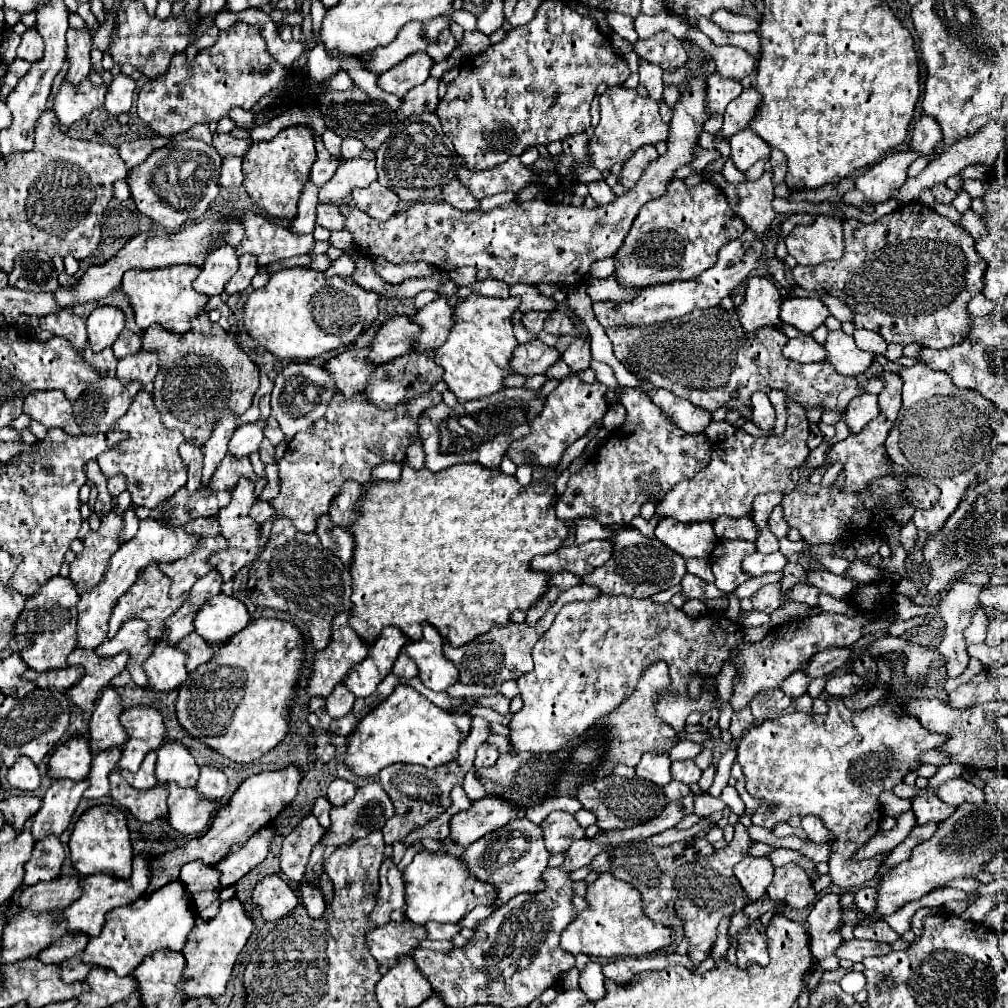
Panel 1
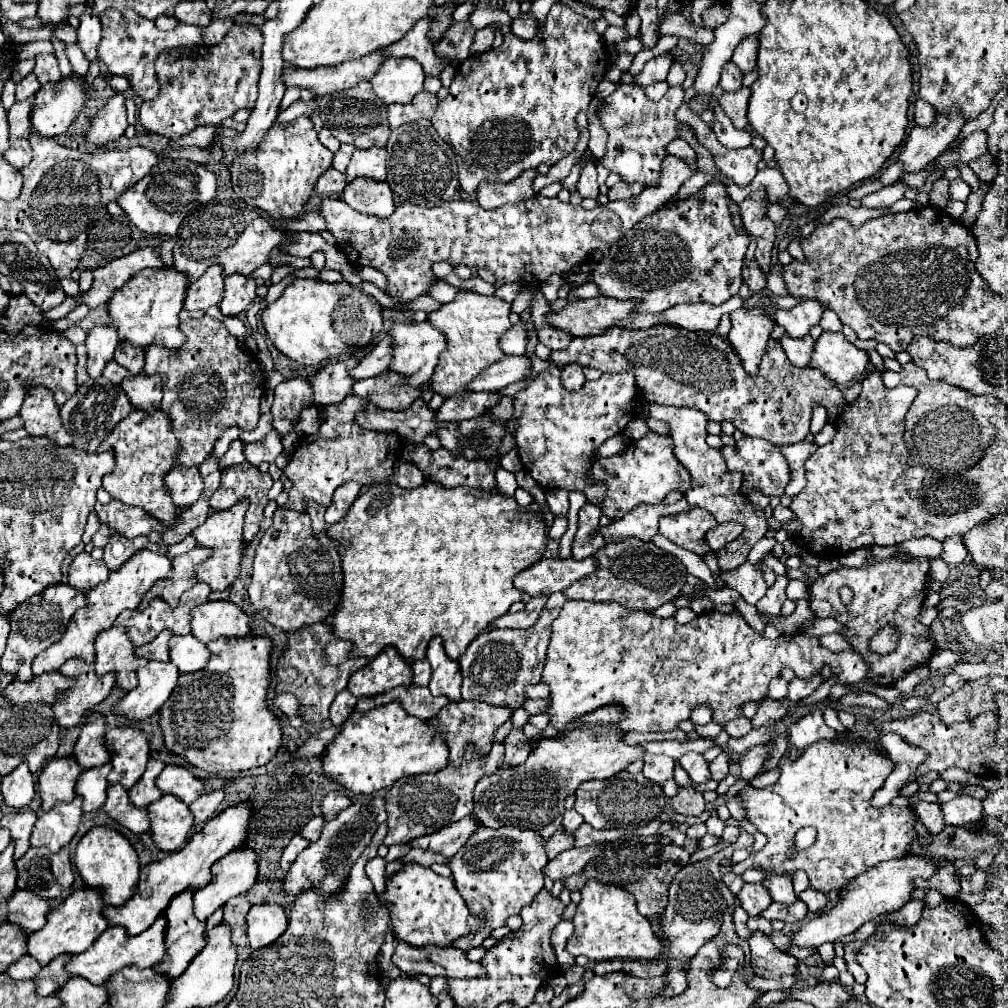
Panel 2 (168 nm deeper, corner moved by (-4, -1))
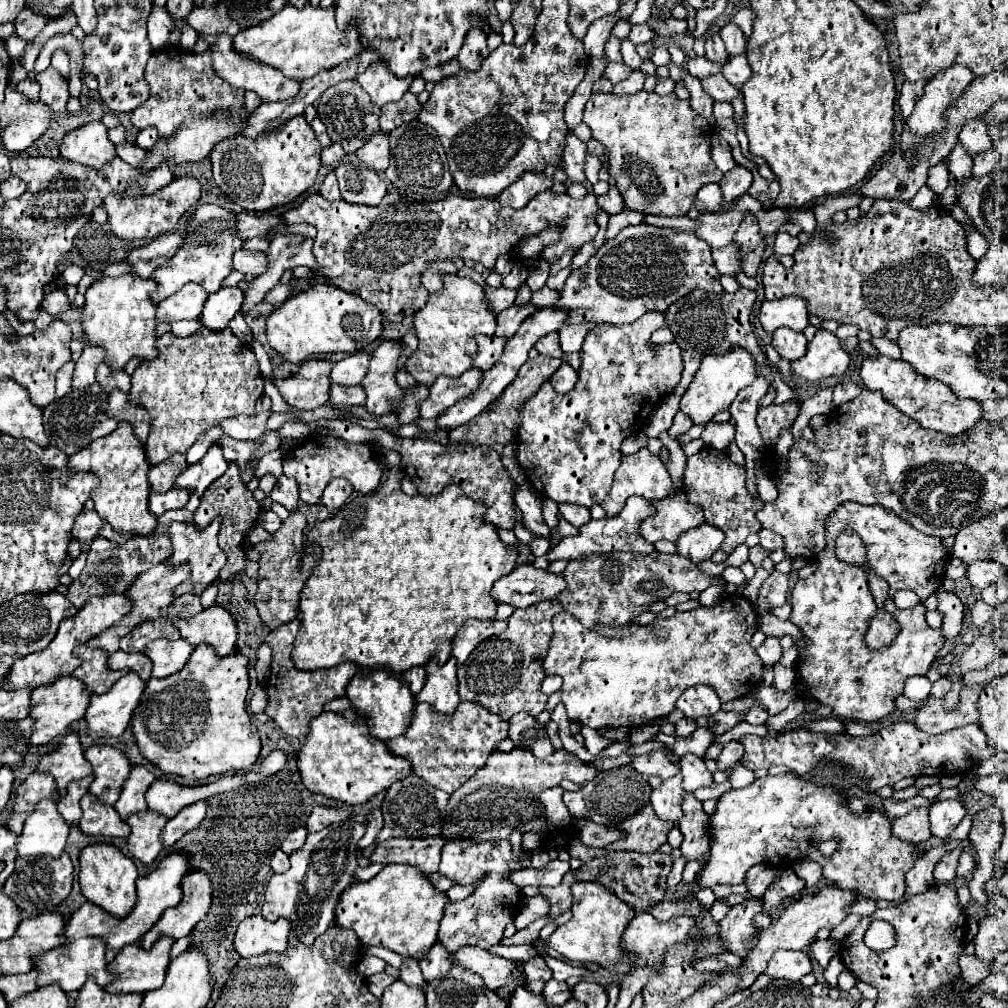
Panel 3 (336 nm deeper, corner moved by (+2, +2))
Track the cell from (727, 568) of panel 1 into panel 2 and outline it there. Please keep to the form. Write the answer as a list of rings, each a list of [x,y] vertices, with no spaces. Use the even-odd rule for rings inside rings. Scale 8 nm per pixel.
[[[650,404],[648,408],[648,416],[664,420],[670,424],[670,436],[674,440],[674,456],[678,458],[678,462],[690,472],[692,476],[692,486],[686,492],[686,500],[692,506],[698,506],[710,512],[718,523],[738,522],[744,526],[742,534],[726,544],[716,556],[718,556],[718,566],[722,570],[734,570],[740,564],[746,562],[746,556],[750,552],[750,548],[764,538],[768,524],[766,524],[766,516],[762,508],[756,508],[750,500],[744,498],[742,494],[742,482],[744,482],[744,474],[742,472],[732,472],[726,468],[726,462],[720,454],[720,450],[710,448],[704,438],[702,432],[706,432],[706,424],[708,418],[702,412],[696,412],[694,408],[668,408],[668,406],[658,406],[658,404]]]

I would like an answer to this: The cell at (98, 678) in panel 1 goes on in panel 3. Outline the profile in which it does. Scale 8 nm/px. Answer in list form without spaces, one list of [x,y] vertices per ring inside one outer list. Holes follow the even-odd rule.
[[[72,675],[60,677],[58,681],[54,681],[54,685],[44,685],[44,687],[34,689],[30,715],[36,719],[36,725],[30,737],[30,745],[44,745],[44,743],[50,743],[54,737],[64,735],[74,721],[84,717],[92,695],[94,693],[86,691],[86,685],[82,685],[82,681],[78,681]]]

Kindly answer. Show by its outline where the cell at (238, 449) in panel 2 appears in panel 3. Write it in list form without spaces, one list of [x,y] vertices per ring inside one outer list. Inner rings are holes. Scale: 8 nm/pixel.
[[[212,445],[208,449],[208,453],[196,463],[190,465],[178,479],[176,479],[176,487],[188,487],[190,491],[196,491],[198,495],[204,493],[204,489],[218,479],[224,471],[228,469],[226,459],[222,457],[222,447],[220,445]]]

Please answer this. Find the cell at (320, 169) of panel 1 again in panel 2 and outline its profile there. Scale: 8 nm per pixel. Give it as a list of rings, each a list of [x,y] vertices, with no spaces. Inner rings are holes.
[[[330,168],[320,176],[320,180],[316,184],[316,192],[322,196],[324,194],[340,194],[344,190],[344,186],[346,186],[346,174]]]

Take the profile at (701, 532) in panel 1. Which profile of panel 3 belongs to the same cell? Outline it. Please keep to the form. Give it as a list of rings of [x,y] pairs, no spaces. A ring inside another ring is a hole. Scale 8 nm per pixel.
[[[684,493],[660,499],[654,505],[656,505],[656,515],[648,517],[640,525],[642,537],[650,543],[656,543],[660,539],[678,541],[682,533],[704,523],[702,509],[698,505],[688,503]]]

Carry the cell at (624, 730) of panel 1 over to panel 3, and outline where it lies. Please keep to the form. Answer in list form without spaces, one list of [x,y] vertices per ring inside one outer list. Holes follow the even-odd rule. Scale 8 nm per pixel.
[[[512,749],[510,753],[492,753],[482,769],[470,777],[458,791],[452,793],[446,819],[442,823],[442,837],[476,837],[476,841],[486,839],[504,839],[510,837],[512,831],[540,831],[542,839],[550,837],[546,807],[540,801],[540,793],[548,787],[560,785],[562,779],[570,779],[578,785],[594,779],[600,769],[592,763],[580,761],[576,753],[566,749],[556,749],[550,757],[538,759],[530,749]]]

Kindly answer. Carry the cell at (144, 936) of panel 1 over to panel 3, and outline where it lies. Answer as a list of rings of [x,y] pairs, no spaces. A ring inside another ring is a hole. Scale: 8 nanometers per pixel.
[[[84,937],[70,941],[66,945],[60,945],[56,949],[50,949],[34,959],[34,967],[40,971],[38,975],[38,987],[58,983],[66,993],[78,991],[88,977],[96,977],[98,985],[110,985],[118,973],[108,971],[108,961],[106,961],[106,941],[104,937]]]

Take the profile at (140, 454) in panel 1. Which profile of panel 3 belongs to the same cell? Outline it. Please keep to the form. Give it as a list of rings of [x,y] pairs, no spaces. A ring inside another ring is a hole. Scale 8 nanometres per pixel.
[[[124,421],[118,423],[114,433],[92,441],[86,449],[74,453],[68,461],[70,469],[76,471],[94,471],[100,477],[100,485],[94,489],[94,509],[116,529],[116,531],[134,531],[136,535],[150,535],[158,525],[158,517],[148,509],[150,465],[146,461],[146,449],[138,441],[138,435]]]

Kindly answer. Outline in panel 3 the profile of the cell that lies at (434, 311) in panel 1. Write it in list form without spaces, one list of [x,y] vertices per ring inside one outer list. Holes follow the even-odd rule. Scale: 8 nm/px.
[[[384,339],[376,347],[370,369],[362,381],[366,391],[366,409],[372,415],[390,413],[396,403],[404,399],[404,389],[396,383],[396,365],[404,351],[404,343],[396,339]]]

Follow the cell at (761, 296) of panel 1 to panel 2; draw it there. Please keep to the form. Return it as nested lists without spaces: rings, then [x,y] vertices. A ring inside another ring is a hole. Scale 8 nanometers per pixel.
[[[762,306],[740,308],[732,312],[730,318],[732,318],[732,330],[726,336],[726,340],[740,356],[740,362],[748,372],[748,376],[756,376],[774,322],[772,318],[766,316],[766,310]]]

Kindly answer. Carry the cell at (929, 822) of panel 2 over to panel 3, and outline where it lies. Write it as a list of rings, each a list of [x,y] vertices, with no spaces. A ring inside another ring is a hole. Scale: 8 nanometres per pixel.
[[[916,807],[908,815],[896,817],[894,825],[892,825],[892,833],[910,843],[926,841],[932,835],[930,827],[928,827],[928,809]]]

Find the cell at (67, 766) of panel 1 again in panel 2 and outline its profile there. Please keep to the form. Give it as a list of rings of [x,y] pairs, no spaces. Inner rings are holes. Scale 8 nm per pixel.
[[[52,758],[38,776],[38,794],[42,810],[48,812],[56,802],[70,802],[74,798],[74,786],[80,776],[80,768],[68,758]]]

